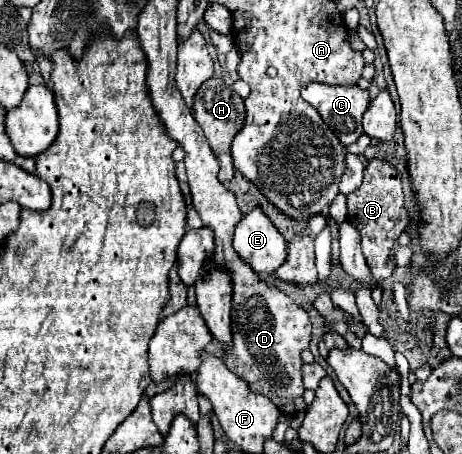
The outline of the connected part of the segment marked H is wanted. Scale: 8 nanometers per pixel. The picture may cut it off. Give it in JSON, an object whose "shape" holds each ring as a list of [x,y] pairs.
{"shape":[[[224,75],[220,77],[212,77],[208,79],[196,93],[194,97],[194,119],[198,121],[198,125],[202,127],[214,155],[220,161],[220,181],[228,183],[234,177],[234,165],[232,165],[232,157],[230,157],[230,143],[234,139],[234,135],[242,129],[242,123],[246,119],[246,109],[244,109],[244,101],[242,97],[230,87],[230,79]]]}

